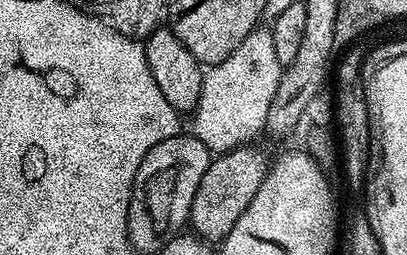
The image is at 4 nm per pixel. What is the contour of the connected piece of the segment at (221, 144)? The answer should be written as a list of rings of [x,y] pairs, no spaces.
[[[258,26],[243,40],[221,64],[213,64],[204,73],[204,85],[200,101],[196,103],[197,133],[202,134],[204,145],[214,154],[223,154],[235,148],[247,145],[259,132],[265,131],[266,114],[270,114],[270,106],[274,102],[274,94],[278,90],[282,65],[278,62],[278,53],[274,50],[274,38],[267,27]]]

